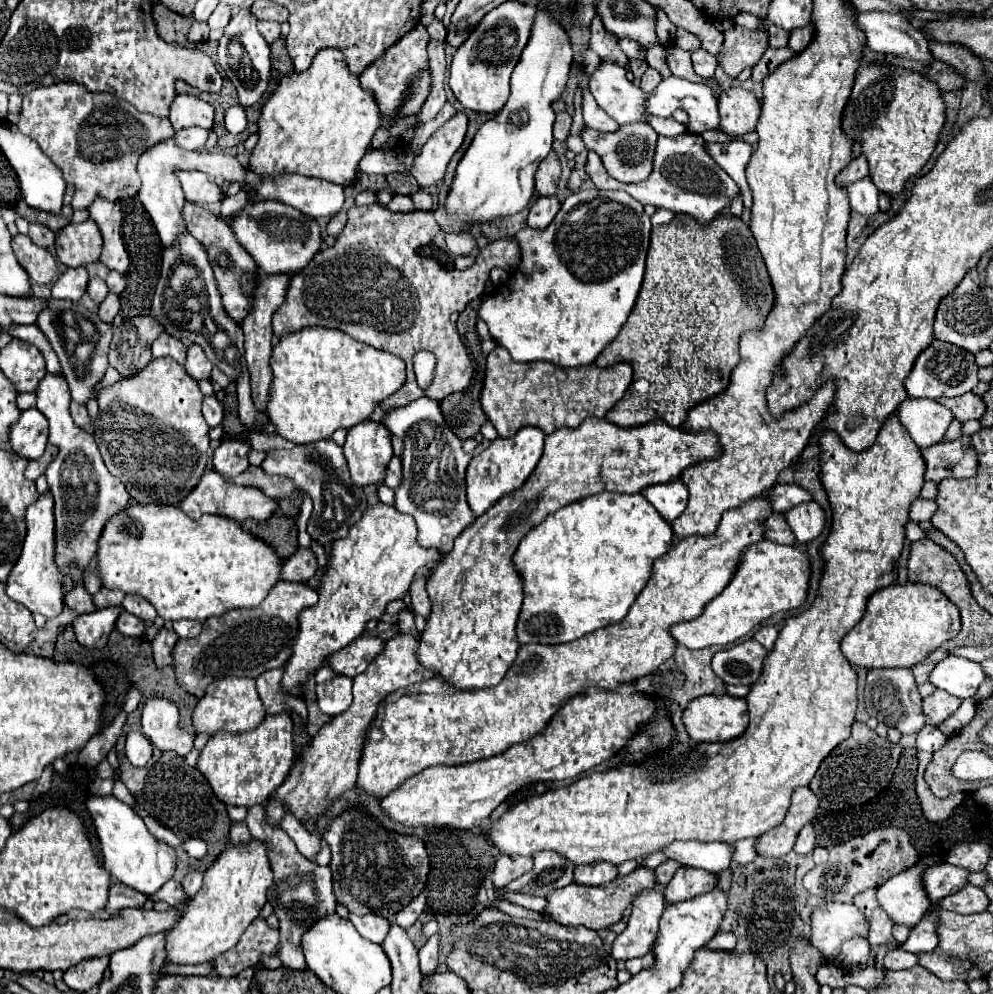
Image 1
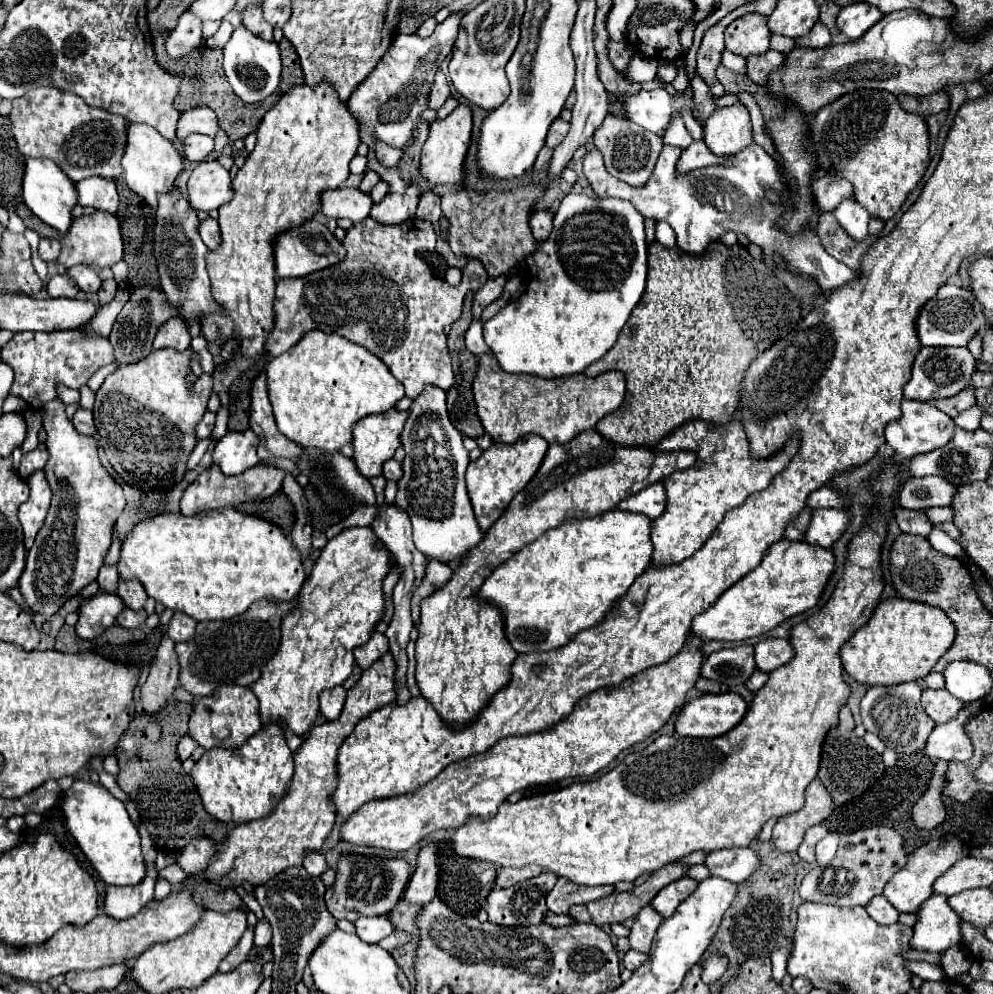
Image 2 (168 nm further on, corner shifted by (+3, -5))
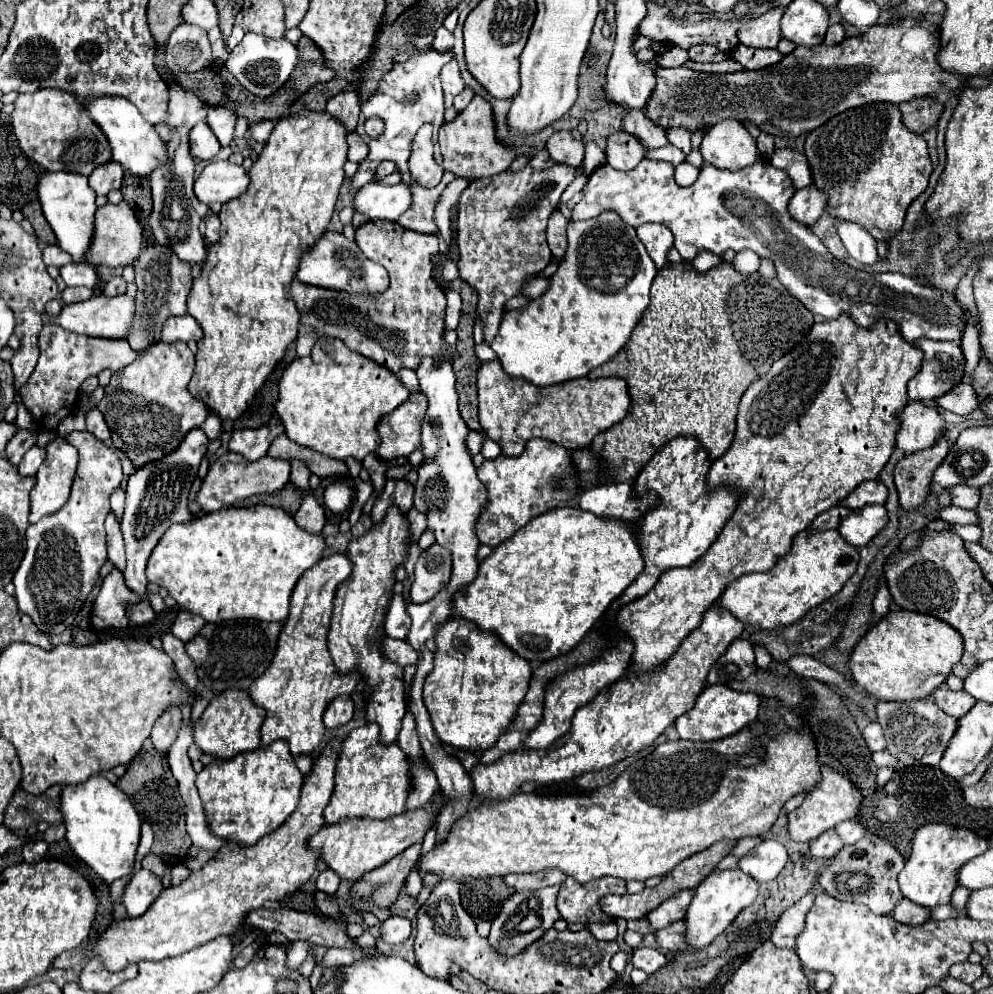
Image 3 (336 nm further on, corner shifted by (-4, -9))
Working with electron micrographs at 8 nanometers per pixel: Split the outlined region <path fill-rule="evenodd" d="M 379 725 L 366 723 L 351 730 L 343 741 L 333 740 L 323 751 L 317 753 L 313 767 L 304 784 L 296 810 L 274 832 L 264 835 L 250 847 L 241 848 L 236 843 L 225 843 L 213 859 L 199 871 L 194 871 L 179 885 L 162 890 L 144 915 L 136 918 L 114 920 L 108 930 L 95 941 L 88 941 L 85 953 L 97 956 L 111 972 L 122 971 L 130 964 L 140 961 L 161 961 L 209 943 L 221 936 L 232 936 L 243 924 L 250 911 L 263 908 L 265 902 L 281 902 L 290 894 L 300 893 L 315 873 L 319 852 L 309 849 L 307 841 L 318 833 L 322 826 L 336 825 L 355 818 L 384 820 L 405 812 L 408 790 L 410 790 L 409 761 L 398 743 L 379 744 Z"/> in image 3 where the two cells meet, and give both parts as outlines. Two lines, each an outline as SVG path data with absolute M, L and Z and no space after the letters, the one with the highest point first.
M366 723L341 741L335 769L335 787L324 809L325 826L355 818L384 820L405 812L410 790L409 761L398 743L379 744L379 725Z
M335 739L323 751L315 755L311 772L304 778L296 810L278 829L264 835L250 847L241 848L236 843L225 843L217 849L216 856L199 871L192 872L179 885L162 890L160 896L155 899L144 915L114 920L102 936L95 941L88 941L85 946L87 956L101 958L105 968L111 972L122 971L130 964L140 964L140 961L161 961L161 959L175 957L218 937L232 936L243 924L247 914L255 909L263 908L265 902L281 902L281 899L290 894L300 893L315 873L319 860L319 852L309 849L307 841L310 836L318 833L322 826L325 826L323 813L335 787L334 777L340 747L341 741Z

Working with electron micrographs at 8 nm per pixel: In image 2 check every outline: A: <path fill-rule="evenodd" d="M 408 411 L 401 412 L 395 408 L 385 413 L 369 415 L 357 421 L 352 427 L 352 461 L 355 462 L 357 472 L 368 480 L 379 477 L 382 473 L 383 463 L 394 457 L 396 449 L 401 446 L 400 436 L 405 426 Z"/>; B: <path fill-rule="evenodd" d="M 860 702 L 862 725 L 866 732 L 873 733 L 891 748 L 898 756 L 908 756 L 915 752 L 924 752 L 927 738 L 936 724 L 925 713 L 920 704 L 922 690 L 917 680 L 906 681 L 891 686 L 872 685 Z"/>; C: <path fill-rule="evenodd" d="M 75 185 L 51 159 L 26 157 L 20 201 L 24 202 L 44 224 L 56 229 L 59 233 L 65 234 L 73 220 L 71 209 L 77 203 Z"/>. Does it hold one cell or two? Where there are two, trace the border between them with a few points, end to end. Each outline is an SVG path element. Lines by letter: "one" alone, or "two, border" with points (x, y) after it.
A: one
B: one
C: one

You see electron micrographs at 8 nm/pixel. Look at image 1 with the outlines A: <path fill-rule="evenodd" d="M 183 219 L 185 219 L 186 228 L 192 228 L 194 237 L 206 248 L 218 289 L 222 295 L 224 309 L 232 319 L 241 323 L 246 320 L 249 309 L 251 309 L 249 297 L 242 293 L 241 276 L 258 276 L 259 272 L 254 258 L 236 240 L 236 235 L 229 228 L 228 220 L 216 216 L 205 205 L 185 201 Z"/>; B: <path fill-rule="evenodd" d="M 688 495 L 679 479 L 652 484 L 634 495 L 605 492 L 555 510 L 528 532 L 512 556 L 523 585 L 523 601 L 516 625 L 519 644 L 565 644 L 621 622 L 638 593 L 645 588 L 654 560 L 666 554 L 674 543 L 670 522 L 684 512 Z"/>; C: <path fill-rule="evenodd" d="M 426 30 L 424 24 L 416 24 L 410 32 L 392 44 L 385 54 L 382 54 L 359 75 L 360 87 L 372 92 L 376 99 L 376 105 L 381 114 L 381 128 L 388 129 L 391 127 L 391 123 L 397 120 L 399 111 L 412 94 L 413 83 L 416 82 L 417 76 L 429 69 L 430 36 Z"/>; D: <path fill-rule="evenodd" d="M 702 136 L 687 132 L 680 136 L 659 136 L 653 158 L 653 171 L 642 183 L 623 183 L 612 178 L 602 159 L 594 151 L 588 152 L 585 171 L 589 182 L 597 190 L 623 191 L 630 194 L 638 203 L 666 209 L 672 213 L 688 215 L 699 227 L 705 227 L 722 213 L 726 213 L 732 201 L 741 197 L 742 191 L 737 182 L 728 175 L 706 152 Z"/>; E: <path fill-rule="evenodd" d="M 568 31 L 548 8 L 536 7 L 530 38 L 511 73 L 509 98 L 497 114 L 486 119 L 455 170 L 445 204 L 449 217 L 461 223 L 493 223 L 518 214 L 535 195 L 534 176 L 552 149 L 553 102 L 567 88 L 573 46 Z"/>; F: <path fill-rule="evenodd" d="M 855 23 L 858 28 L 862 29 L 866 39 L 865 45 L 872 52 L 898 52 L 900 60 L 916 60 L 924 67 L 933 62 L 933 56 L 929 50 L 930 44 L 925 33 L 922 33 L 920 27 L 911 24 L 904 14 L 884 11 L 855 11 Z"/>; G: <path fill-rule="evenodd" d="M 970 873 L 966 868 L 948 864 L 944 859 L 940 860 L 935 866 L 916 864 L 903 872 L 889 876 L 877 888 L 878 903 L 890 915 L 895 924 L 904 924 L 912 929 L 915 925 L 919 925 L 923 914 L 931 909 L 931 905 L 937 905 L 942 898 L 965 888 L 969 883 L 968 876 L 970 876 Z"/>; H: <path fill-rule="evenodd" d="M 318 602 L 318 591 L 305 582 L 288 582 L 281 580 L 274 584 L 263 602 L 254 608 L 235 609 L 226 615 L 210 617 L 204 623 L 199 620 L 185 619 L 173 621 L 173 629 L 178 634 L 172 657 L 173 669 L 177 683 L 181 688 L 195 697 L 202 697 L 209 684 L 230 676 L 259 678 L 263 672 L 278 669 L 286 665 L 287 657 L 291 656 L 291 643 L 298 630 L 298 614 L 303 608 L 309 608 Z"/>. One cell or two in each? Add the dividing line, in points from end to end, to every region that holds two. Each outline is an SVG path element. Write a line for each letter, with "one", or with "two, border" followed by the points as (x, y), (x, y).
A: one
B: two, border (639, 492), (654, 508), (669, 523)
C: one
D: one
E: one
F: one
G: two, border (931, 866), (922, 875), (922, 882), (927, 898), (932, 904)
H: two, border (203, 623), (197, 635), (179, 639)

